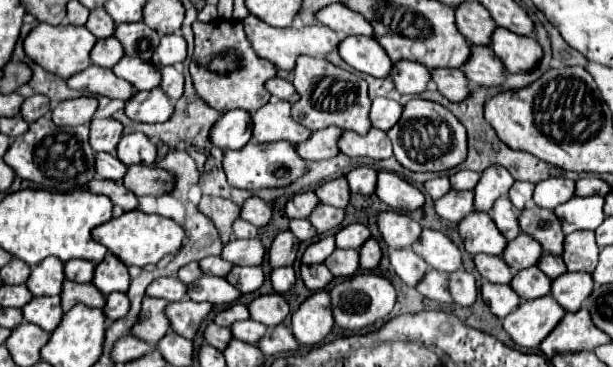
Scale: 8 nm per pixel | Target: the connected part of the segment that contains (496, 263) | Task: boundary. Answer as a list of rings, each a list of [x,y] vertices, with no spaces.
[[[474,257],[476,261],[476,267],[480,271],[480,275],[490,281],[490,283],[504,283],[504,285],[510,285],[514,273],[510,271],[510,267],[506,265],[506,261],[502,257]]]

